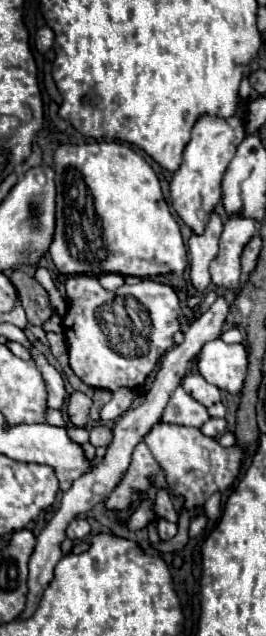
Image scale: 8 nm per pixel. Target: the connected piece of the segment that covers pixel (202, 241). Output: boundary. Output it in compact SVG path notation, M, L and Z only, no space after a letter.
M212 214L206 232L202 236L192 234L188 242L190 250L190 280L198 292L206 292L210 288L210 272L208 266L218 254L218 240L222 234L222 220L218 214Z

